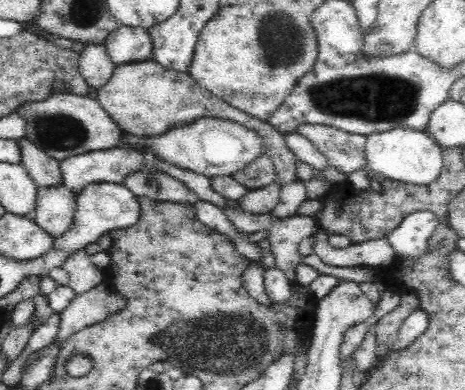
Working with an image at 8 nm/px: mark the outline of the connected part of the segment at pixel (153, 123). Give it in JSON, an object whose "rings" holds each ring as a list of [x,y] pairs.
{"rings":[[[153,59],[122,64],[116,66],[110,79],[97,89],[96,99],[109,116],[121,126],[125,134],[139,138],[153,138],[168,133],[175,127],[182,127],[205,117],[232,120],[245,125],[248,129],[253,129],[261,137],[264,151],[275,165],[276,177],[274,181],[262,187],[248,190],[238,199],[237,204],[246,213],[254,215],[272,213],[278,205],[281,189],[297,179],[296,166],[294,166],[297,161],[296,156],[288,150],[284,136],[277,129],[267,121],[231,107],[229,103],[202,87],[189,73],[168,69]]]}

